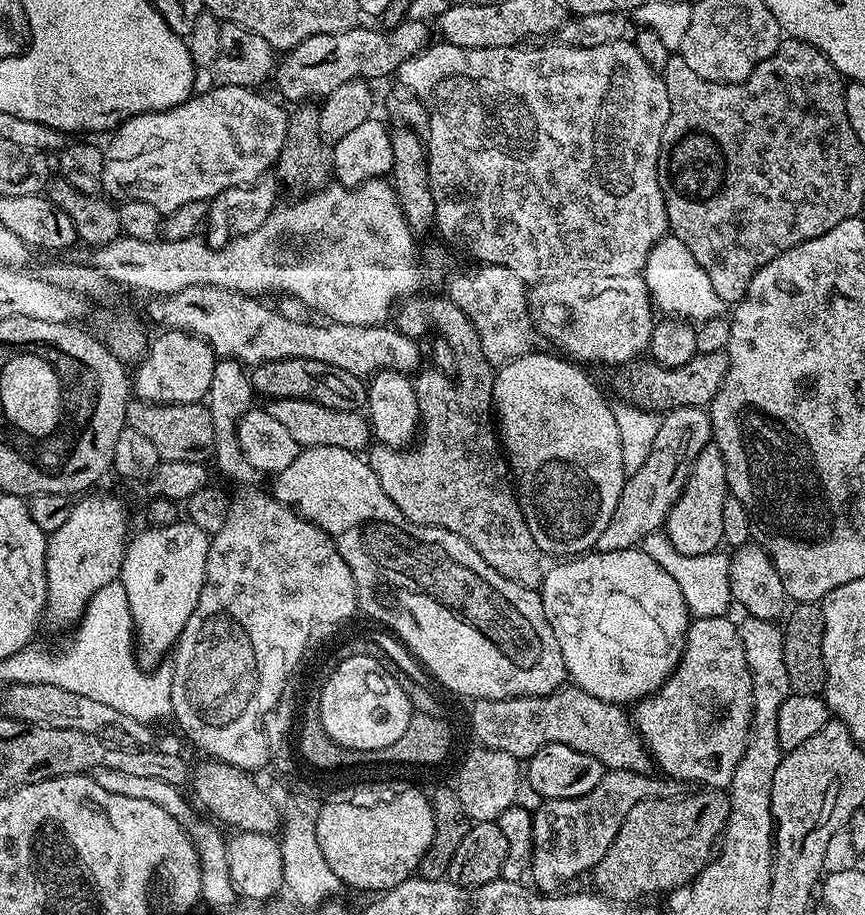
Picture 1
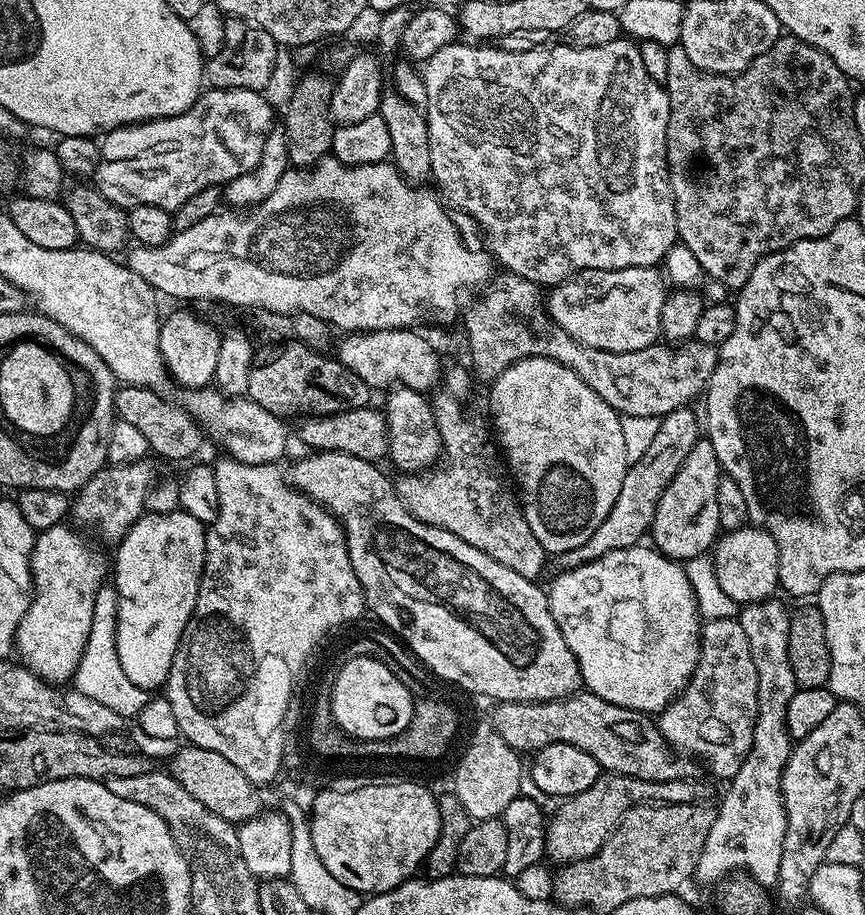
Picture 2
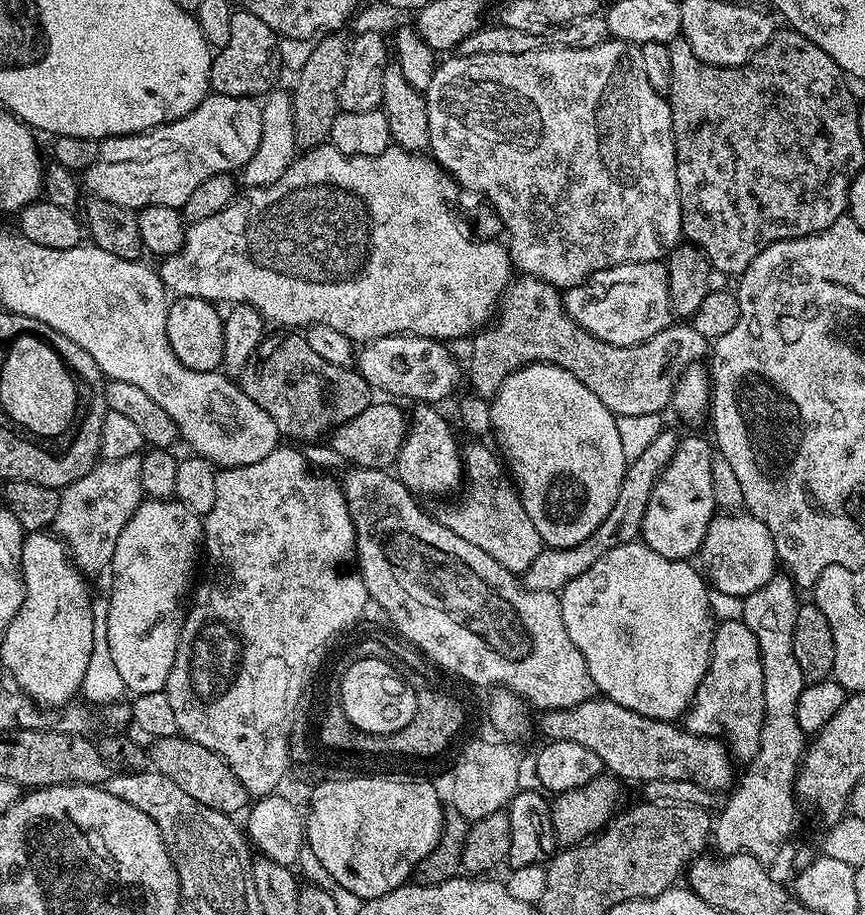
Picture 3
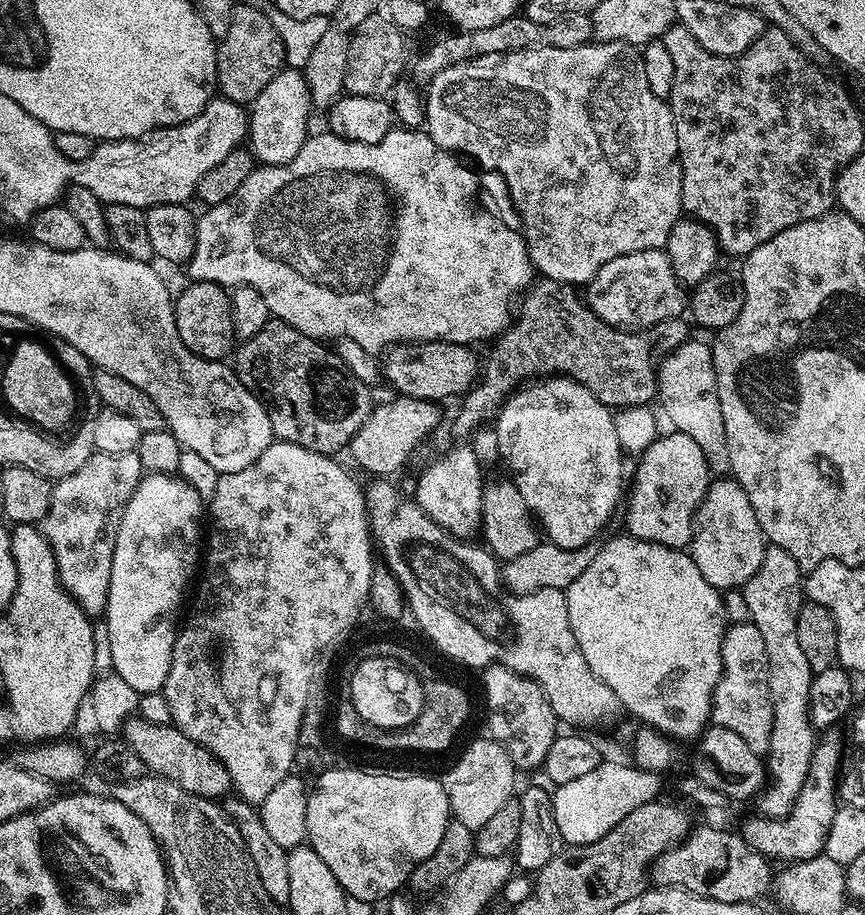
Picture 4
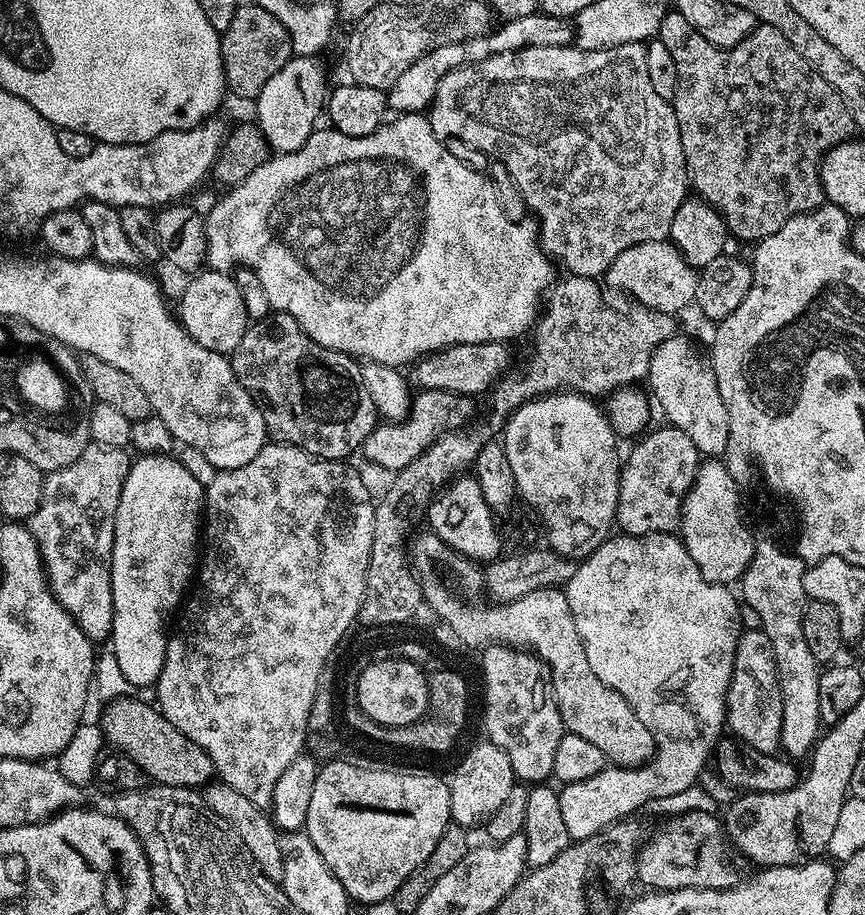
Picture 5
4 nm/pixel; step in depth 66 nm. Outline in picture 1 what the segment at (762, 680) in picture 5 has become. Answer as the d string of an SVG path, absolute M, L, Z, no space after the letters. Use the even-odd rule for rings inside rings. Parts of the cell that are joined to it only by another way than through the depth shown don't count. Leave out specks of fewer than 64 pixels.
M715 616L714 618L702 618L701 620L693 619L688 625L688 633L684 639L684 653L680 655L680 661L676 663L676 669L657 692L645 696L643 700L635 701L630 715L636 729L640 731L640 737L644 739L644 744L648 748L648 754L652 757L655 767L657 769L660 767L661 770L659 769L659 771L665 777L685 782L693 780L696 786L707 786L712 790L727 789L734 778L734 770L738 770L738 762L742 762L742 754L746 750L748 731L752 721L752 679L750 678L750 666L746 662L746 650L742 650L742 638L737 621L735 619L732 621L732 618L728 616Z

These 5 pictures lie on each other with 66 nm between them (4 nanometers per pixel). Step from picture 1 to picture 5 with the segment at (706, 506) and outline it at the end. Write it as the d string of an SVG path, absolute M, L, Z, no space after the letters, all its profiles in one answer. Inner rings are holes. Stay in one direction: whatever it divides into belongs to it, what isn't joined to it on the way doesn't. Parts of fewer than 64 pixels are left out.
M665 426L657 432L649 431L635 441L632 453L627 453L620 469L620 489L616 507L616 524L626 536L645 536L651 532L675 533L680 527L680 512L684 508L684 495L690 490L702 463L702 455L689 435L682 430Z

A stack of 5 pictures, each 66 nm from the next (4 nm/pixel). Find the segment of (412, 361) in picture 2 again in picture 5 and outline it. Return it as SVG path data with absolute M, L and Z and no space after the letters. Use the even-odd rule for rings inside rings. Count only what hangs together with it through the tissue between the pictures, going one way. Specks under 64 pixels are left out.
M495 340L489 344L455 344L437 352L430 352L411 365L411 383L420 390L450 390L459 396L479 397L479 392L487 393L509 371L508 363L512 356L508 353L508 348L507 343Z

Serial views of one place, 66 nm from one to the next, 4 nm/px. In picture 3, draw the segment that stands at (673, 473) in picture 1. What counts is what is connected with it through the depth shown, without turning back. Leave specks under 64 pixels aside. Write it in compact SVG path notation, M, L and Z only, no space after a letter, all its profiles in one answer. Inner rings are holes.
M671 430L660 432L658 438L650 442L648 449L638 458L631 460L624 469L622 486L618 490L618 502L614 502L614 510L610 510L610 514L602 518L602 526L598 526L598 530L594 530L594 534L590 534L586 542L578 542L578 546L569 548L545 546L538 554L538 558L534 558L534 562L530 562L528 569L522 573L524 587L535 592L559 594L567 584L574 582L574 578L578 578L578 574L586 574L586 570L590 570L590 566L594 566L594 562L598 562L602 554L623 544L633 543L640 535L642 514L646 514L646 502L650 502L650 494L654 490L656 479L662 474L670 458L674 458L677 443L678 436L675 436Z

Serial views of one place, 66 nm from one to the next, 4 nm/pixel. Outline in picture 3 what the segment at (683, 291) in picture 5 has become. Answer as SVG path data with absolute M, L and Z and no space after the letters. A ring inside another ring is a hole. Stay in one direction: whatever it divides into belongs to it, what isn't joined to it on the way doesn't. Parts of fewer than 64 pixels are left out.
M630 262L598 270L587 280L563 293L568 317L585 328L594 338L614 346L634 346L654 338L673 323L667 263Z

